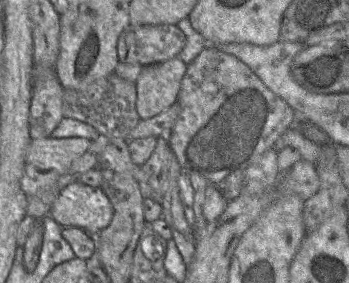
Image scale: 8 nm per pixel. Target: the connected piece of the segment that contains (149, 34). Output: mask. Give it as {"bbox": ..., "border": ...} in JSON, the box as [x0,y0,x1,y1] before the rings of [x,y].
{"bbox":[117,25,186,66],"border":[[[129,25],[117,43],[118,61],[147,66],[177,57],[186,44],[177,25]]]}

